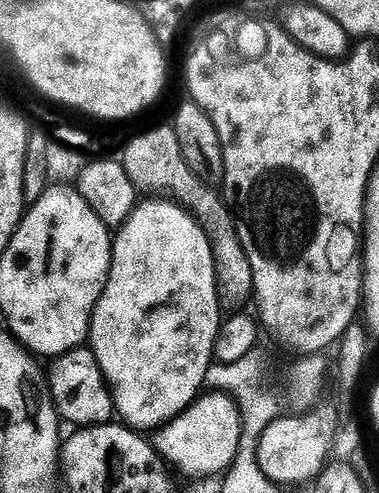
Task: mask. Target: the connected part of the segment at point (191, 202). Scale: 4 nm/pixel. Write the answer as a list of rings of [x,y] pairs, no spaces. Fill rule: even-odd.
[[[156,125],[148,128],[145,134],[132,138],[124,150],[122,161],[126,168],[126,176],[136,185],[137,191],[144,196],[155,196],[160,200],[171,200],[183,207],[196,219],[203,228],[210,244],[212,256],[216,261],[216,289],[220,293],[220,301],[229,311],[240,312],[244,306],[253,301],[254,272],[250,268],[250,259],[242,248],[242,240],[238,240],[236,219],[227,201],[219,198],[217,191],[190,172],[190,164],[182,156],[182,148],[178,144],[178,136],[172,137],[168,130],[159,131]]]

